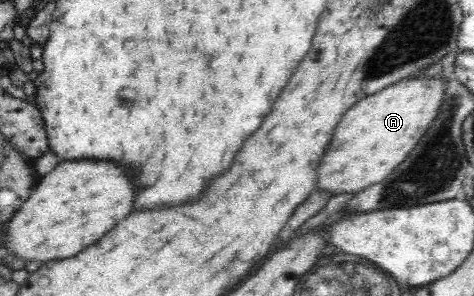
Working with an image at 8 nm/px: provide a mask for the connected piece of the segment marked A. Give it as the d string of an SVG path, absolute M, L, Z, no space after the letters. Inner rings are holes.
M417 76L401 80L385 90L359 100L339 122L333 140L319 166L317 188L333 195L361 192L364 188L385 180L419 144L431 122L437 118L446 93L448 80Z

